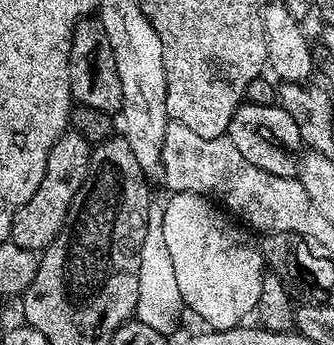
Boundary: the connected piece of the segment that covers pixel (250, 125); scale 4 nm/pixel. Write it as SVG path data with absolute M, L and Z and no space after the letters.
M245 102L237 108L226 134L232 139L234 146L238 146L246 162L275 176L297 175L300 166L298 153L301 151L302 141L298 134L298 126L294 126L294 118L290 118L290 114L286 114L284 108L276 104L258 106Z

